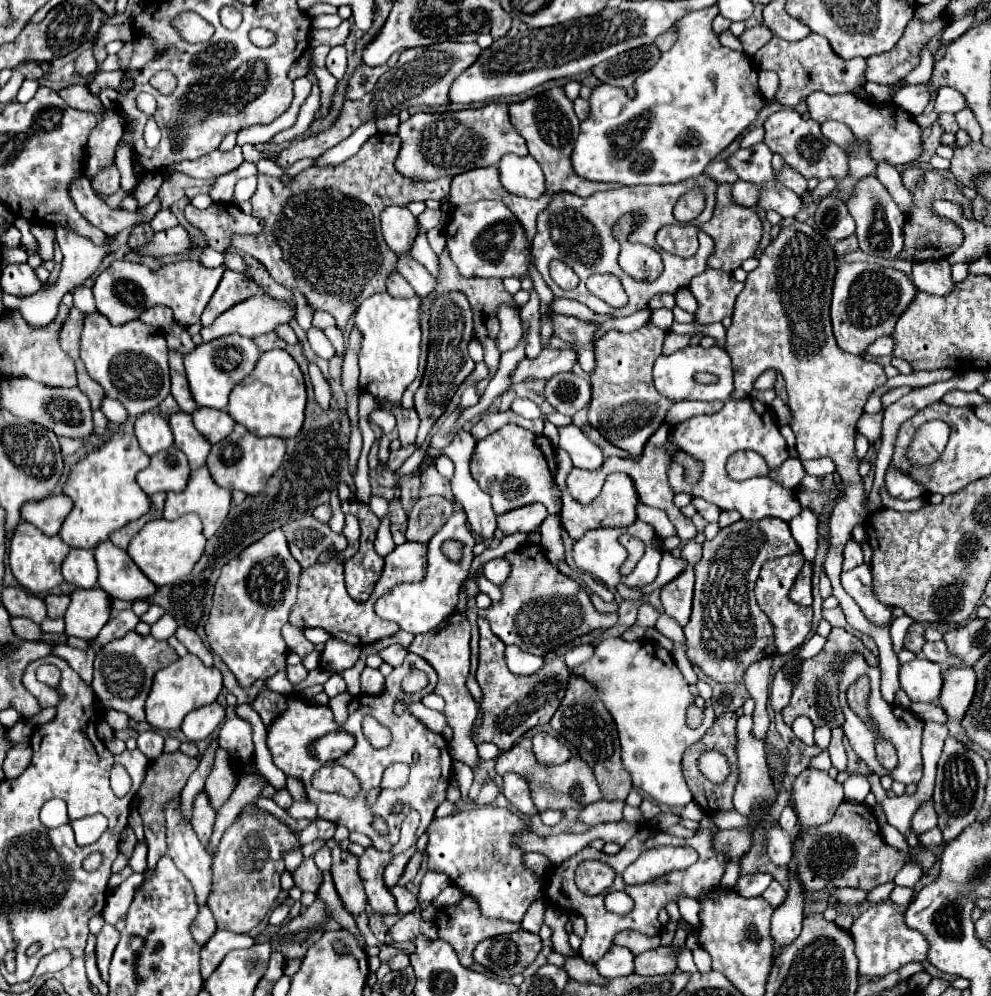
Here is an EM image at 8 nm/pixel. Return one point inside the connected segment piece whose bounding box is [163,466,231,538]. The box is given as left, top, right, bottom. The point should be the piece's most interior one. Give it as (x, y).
(202, 496)

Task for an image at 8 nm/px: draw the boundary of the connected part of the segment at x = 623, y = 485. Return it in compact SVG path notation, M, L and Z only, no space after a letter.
M561 448L555 449L555 454L558 463L558 473L555 480L557 480L557 485L562 494L561 520L563 520L563 526L565 526L567 534L573 540L579 540L591 528L605 528L605 526L623 528L623 526L629 526L631 522L635 522L635 506L639 504L639 498L637 498L633 480L627 474L609 474L605 478L605 484L603 484L601 494L591 504L585 506L585 504L581 504L577 500L571 500L571 495L566 488L567 475L571 468L573 468L569 454Z

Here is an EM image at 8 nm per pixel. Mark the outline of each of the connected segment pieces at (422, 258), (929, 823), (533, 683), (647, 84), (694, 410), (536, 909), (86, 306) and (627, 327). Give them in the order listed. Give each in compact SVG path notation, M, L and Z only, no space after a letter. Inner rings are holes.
M419 226L419 234L415 238L415 242L411 244L411 250L409 254L419 260L429 272L431 276L437 276L439 274L439 268L437 268L437 256L433 254L433 250L429 248L429 242L427 242L427 236L425 236L425 230Z
M931 800L913 816L913 820L911 820L911 830L913 830L913 834L923 834L923 832L927 832L927 830L931 830L931 828L935 828L937 826L937 816L935 816L935 810L933 810L933 804L931 804Z
M479 616L479 670L477 682L483 690L483 738L493 742L503 736L503 750L509 748L521 734L537 724L547 724L559 708L569 678L569 668L561 658L545 662L537 676L515 676L505 664L505 644L491 632L487 618ZM493 738L493 740L491 740Z
M711 6L683 16L675 24L679 36L673 48L661 54L659 62L635 80L633 98L623 88L607 84L593 90L589 98L591 116L581 122L581 132L571 156L575 172L581 178L619 182L623 186L683 182L699 176L705 166L757 118L765 106L765 98L757 86L757 64L751 56L721 46L719 38L711 30L711 22L717 14L717 6Z
M685 401L674 403L668 411L665 422L670 426L674 426L679 422L683 422L693 416L709 415L719 412L723 408L723 404L719 401L702 402L702 401Z
M539 900L539 902L533 902L533 904L529 906L529 910L525 912L525 918L523 918L523 922L521 922L523 930L537 934L539 928L543 926L543 914L545 914L545 902L541 902L541 900Z
M79 286L79 288L73 292L73 298L75 298L75 308L79 308L85 316L97 312L95 300L93 300L93 296L91 296L91 288Z
M646 308L621 319L608 320L600 324L599 330L597 330L595 333L595 338L593 338L593 343L596 345L596 343L599 341L599 338L601 338L601 336L603 336L603 334L610 329L621 330L621 332L625 333L637 330L637 328L640 328L643 324L645 324L650 317L651 310Z

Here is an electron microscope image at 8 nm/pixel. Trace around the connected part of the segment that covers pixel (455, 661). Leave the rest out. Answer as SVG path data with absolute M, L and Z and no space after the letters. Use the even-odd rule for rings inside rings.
M455 610L439 628L425 632L425 634L417 634L413 638L409 650L419 654L421 658L425 658L439 676L439 682L433 692L445 700L445 716L455 732L453 740L449 742L451 756L457 760L463 760L469 766L475 766L477 764L477 748L471 738L471 726L473 726L477 712L475 712L475 700L473 700L471 692L467 690L467 676L469 676L469 666L471 666L469 664L469 656L471 656L469 636L471 636L471 624L467 620L467 610Z

